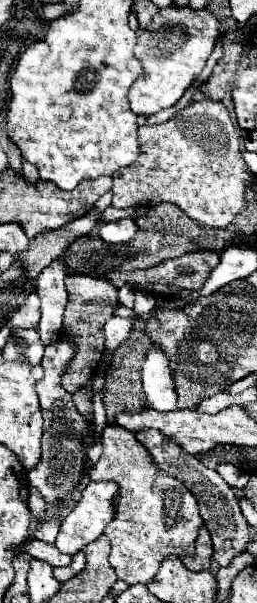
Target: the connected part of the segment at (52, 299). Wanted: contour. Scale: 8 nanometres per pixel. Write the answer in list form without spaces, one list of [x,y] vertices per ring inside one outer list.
[[[52,262],[36,280],[36,294],[42,302],[42,318],[38,322],[38,334],[42,342],[56,342],[62,332],[62,314],[66,308],[64,288],[66,268],[62,262]]]

